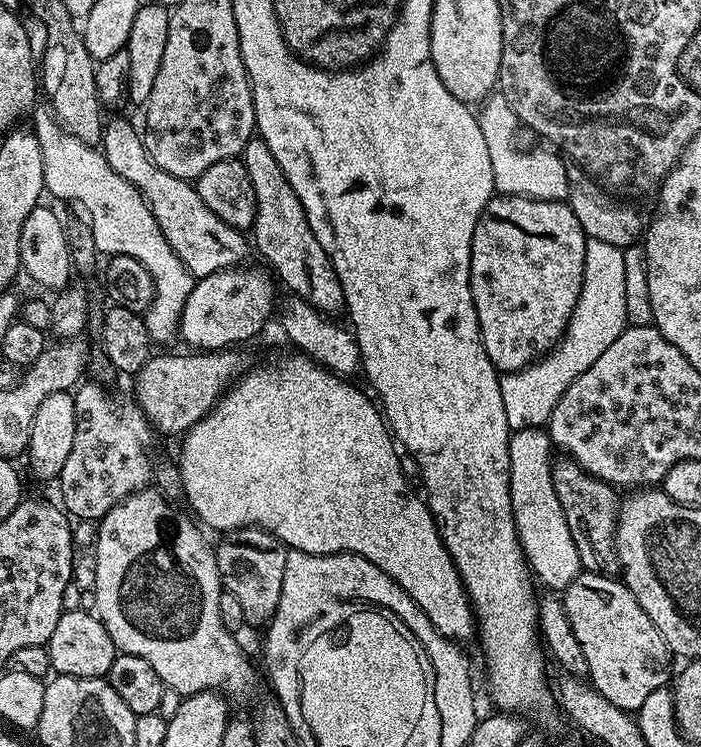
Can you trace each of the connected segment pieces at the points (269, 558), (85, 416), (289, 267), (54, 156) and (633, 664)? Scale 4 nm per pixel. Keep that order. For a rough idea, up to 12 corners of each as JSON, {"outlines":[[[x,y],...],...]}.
{"outlines":[[[266,528],[215,545],[223,591],[245,625],[267,625],[290,548]],[[75,389],[64,508],[105,516],[153,483],[135,399]],[[256,134],[242,159],[254,186],[255,251],[289,293],[344,308],[278,158]],[[47,103],[30,126],[47,195],[84,207],[97,253],[154,278],[143,313],[176,340],[194,277],[148,204]],[[619,579],[563,589],[587,679],[635,713],[669,683],[668,643]]]}

